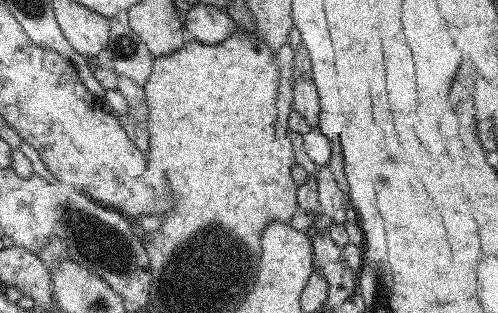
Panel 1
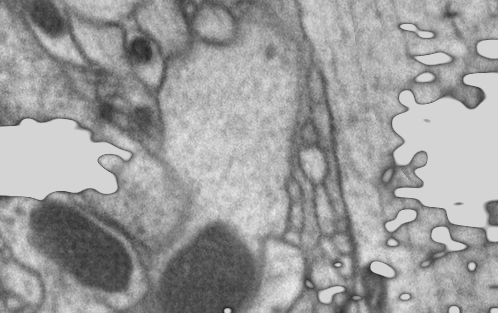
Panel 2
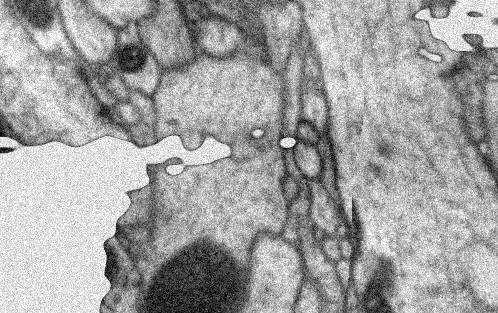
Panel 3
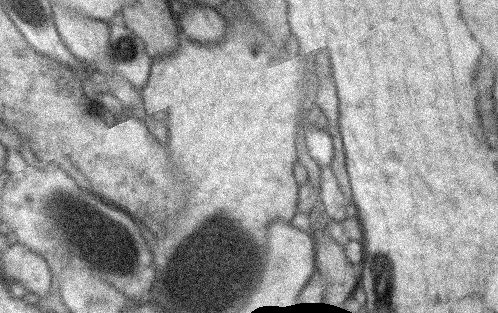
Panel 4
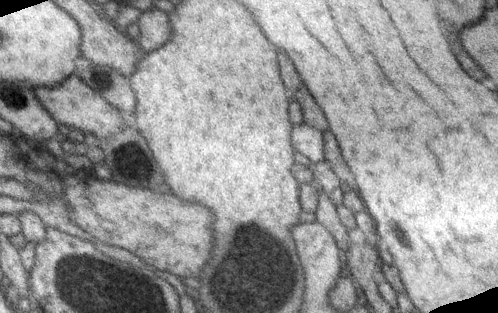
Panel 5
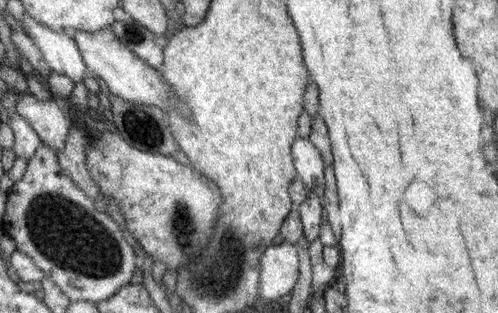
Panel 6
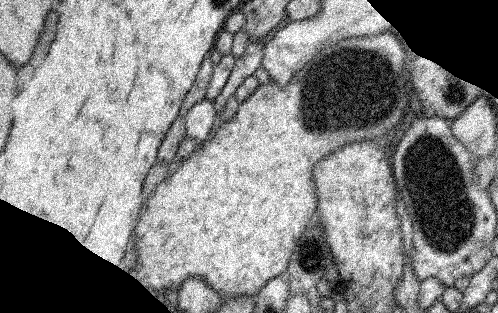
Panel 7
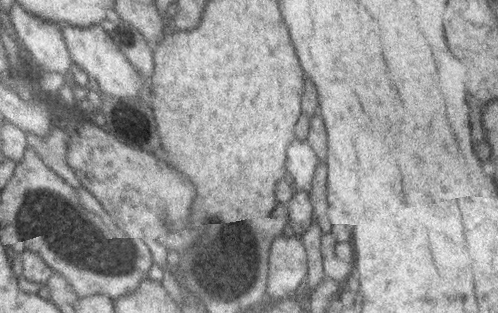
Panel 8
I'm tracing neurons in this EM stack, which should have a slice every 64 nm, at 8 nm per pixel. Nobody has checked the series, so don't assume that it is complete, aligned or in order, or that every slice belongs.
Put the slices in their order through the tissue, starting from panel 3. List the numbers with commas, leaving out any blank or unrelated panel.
3, 1, 4, 2, 7, 5, 8, 6

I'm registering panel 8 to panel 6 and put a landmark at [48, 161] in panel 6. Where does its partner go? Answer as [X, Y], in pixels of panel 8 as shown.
[38, 159]

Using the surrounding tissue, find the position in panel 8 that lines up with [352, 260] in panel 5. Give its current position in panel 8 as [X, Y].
[315, 283]

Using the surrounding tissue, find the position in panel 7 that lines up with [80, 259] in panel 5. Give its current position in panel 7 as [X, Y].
[429, 238]

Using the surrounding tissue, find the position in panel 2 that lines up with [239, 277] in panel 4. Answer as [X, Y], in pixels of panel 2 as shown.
[231, 291]

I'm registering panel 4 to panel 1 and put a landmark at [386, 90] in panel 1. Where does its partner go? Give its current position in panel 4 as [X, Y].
[406, 82]

